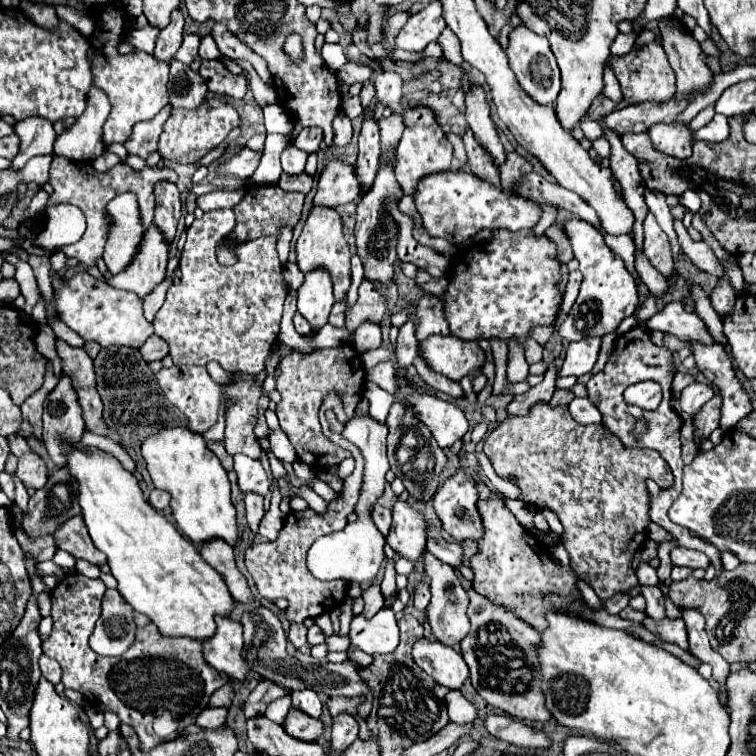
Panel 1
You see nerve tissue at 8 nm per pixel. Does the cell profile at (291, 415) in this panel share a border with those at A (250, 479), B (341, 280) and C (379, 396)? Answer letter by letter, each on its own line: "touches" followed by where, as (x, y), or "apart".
A: apart
B: apart
C: touches (362, 387)

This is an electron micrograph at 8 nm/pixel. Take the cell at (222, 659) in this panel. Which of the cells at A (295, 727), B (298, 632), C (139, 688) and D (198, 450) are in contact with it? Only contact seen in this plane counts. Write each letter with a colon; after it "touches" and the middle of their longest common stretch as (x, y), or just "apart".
A: apart
B: apart
C: touches (193, 639)
D: touches (184, 535)

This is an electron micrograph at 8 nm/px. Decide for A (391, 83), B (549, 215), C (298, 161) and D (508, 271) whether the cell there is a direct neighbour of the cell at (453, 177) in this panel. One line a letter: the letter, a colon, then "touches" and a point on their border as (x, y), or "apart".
A: apart
B: touches (538, 217)
C: apart
D: touches (511, 230)

